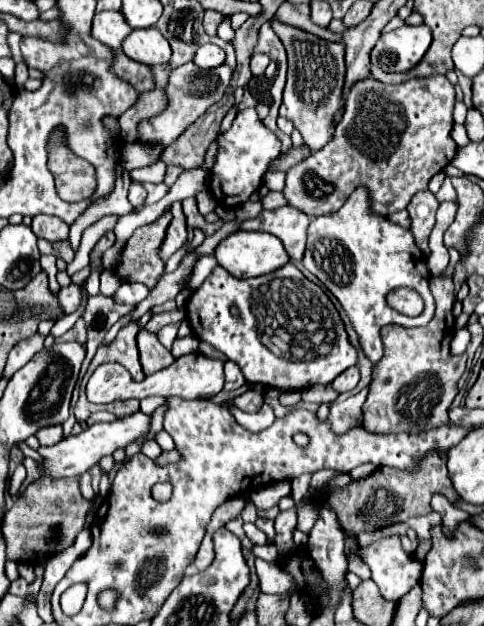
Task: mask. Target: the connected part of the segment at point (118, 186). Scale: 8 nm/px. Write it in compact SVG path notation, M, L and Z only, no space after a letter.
M119 165L117 167L117 181L115 181L115 189L111 195L103 197L103 199L95 199L91 203L91 207L71 225L71 233L69 233L69 243L71 243L71 249L77 253L79 249L79 241L81 241L81 233L97 223L103 215L129 215L135 211L135 207L129 203L127 199L127 189L131 185L131 177L129 173Z

